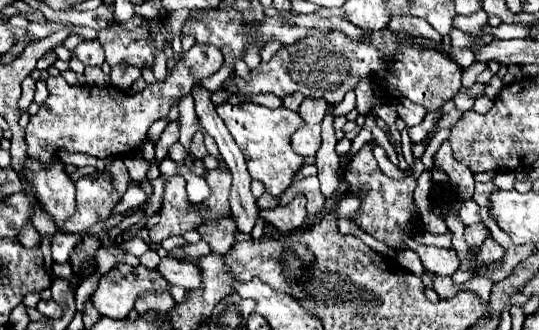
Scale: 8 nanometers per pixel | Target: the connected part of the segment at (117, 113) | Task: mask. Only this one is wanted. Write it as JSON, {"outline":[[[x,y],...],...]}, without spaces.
{"outline":[[[196,44],[184,56],[184,60],[168,72],[166,80],[148,84],[136,96],[128,96],[116,86],[70,86],[62,76],[50,76],[46,80],[50,96],[26,126],[28,158],[50,166],[54,160],[58,160],[56,152],[64,148],[68,152],[82,152],[102,160],[108,156],[136,152],[146,140],[148,128],[156,120],[168,116],[172,102],[188,94],[192,90],[192,82],[204,80],[218,72],[222,64],[224,56],[216,46]]]}

